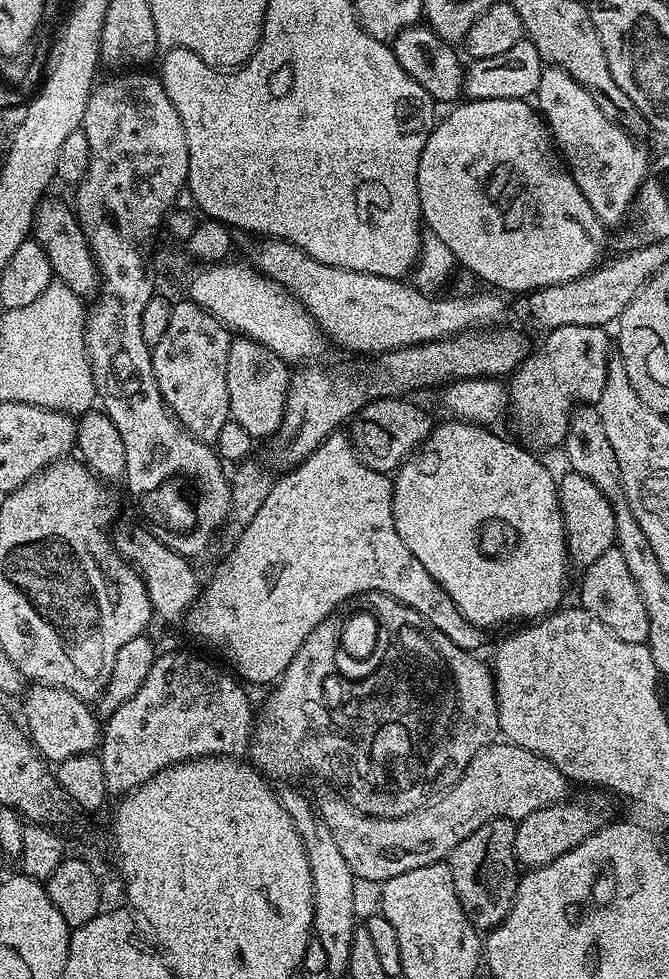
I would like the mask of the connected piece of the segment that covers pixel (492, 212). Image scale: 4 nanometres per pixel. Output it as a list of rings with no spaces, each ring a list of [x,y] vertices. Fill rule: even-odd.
[[[506,98],[497,100],[469,99],[467,102],[457,103],[452,110],[453,112],[445,120],[443,117],[432,129],[430,138],[422,150],[422,158],[418,162],[418,194],[420,195],[420,215],[427,231],[433,236],[442,238],[442,242],[446,242],[446,246],[450,246],[457,265],[461,269],[469,268],[478,279],[488,283],[485,285],[504,294],[509,294],[508,292],[527,294],[535,292],[537,288],[566,284],[571,280],[579,279],[580,276],[587,275],[597,267],[602,260],[600,255],[604,252],[605,225],[601,224],[599,218],[594,214],[594,210],[590,210],[590,202],[586,202],[582,190],[578,190],[567,164],[564,163],[554,147],[547,123],[542,119],[539,111],[527,99],[507,100]]]

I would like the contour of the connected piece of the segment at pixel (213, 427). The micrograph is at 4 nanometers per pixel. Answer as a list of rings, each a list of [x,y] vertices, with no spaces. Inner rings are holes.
[[[178,299],[170,310],[170,327],[162,342],[151,345],[154,378],[166,406],[176,421],[194,438],[215,442],[229,420],[230,398],[226,394],[226,354],[229,329],[193,300]]]

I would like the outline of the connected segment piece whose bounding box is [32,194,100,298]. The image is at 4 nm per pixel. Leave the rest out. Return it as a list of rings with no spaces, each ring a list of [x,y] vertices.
[[[48,194],[36,205],[36,217],[32,223],[32,236],[46,256],[50,258],[52,275],[55,279],[66,282],[74,294],[81,298],[92,298],[100,291],[100,271],[96,259],[92,256],[92,248],[84,234],[84,227],[76,218],[76,213],[71,207],[66,208],[58,197]]]

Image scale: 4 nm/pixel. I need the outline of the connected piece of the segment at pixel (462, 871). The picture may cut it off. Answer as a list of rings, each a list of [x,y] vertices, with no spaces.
[[[515,820],[486,822],[478,826],[470,838],[458,842],[458,846],[454,846],[446,858],[450,874],[454,874],[454,890],[458,890],[458,902],[462,902],[466,918],[470,918],[477,930],[497,928],[512,909],[518,883],[516,851],[512,849],[516,826]]]

